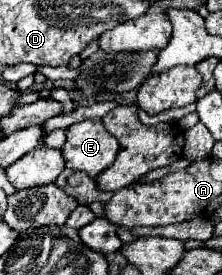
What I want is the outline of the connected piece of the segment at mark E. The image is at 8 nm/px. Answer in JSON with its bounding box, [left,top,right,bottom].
[62,119,118,179]

